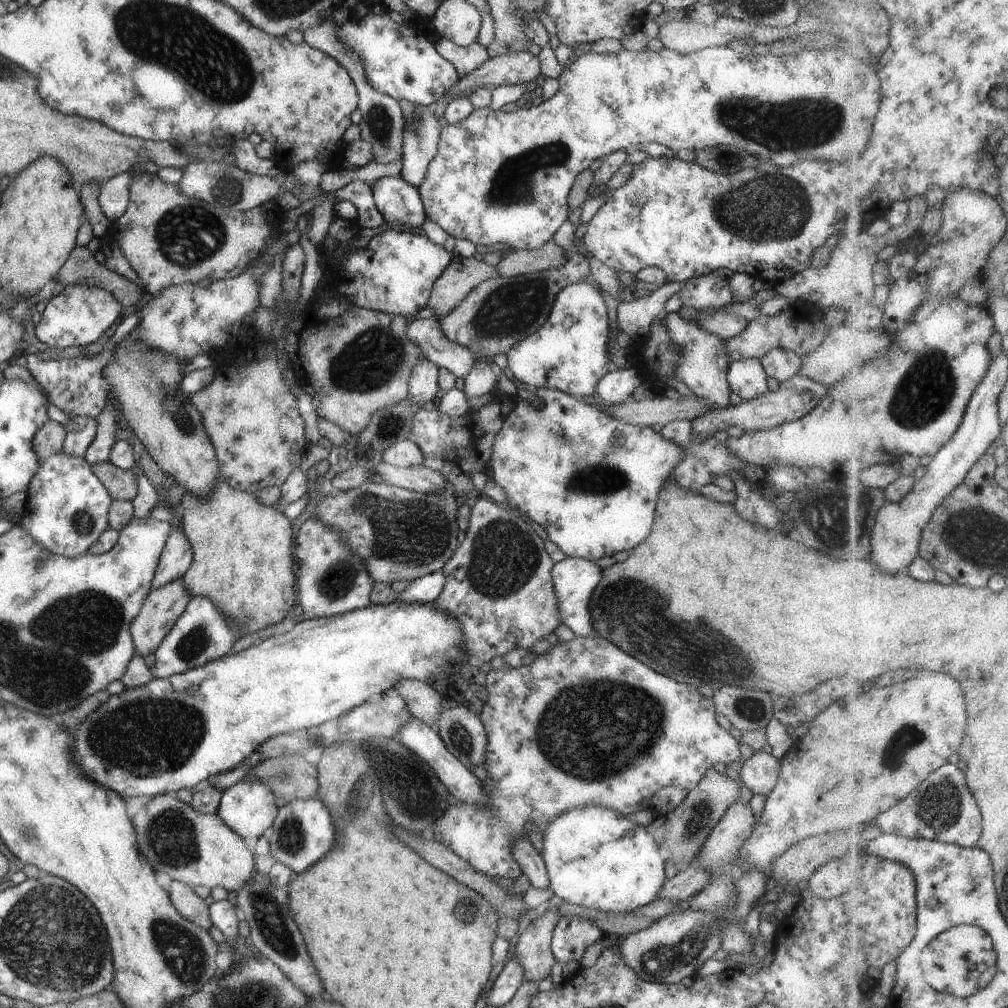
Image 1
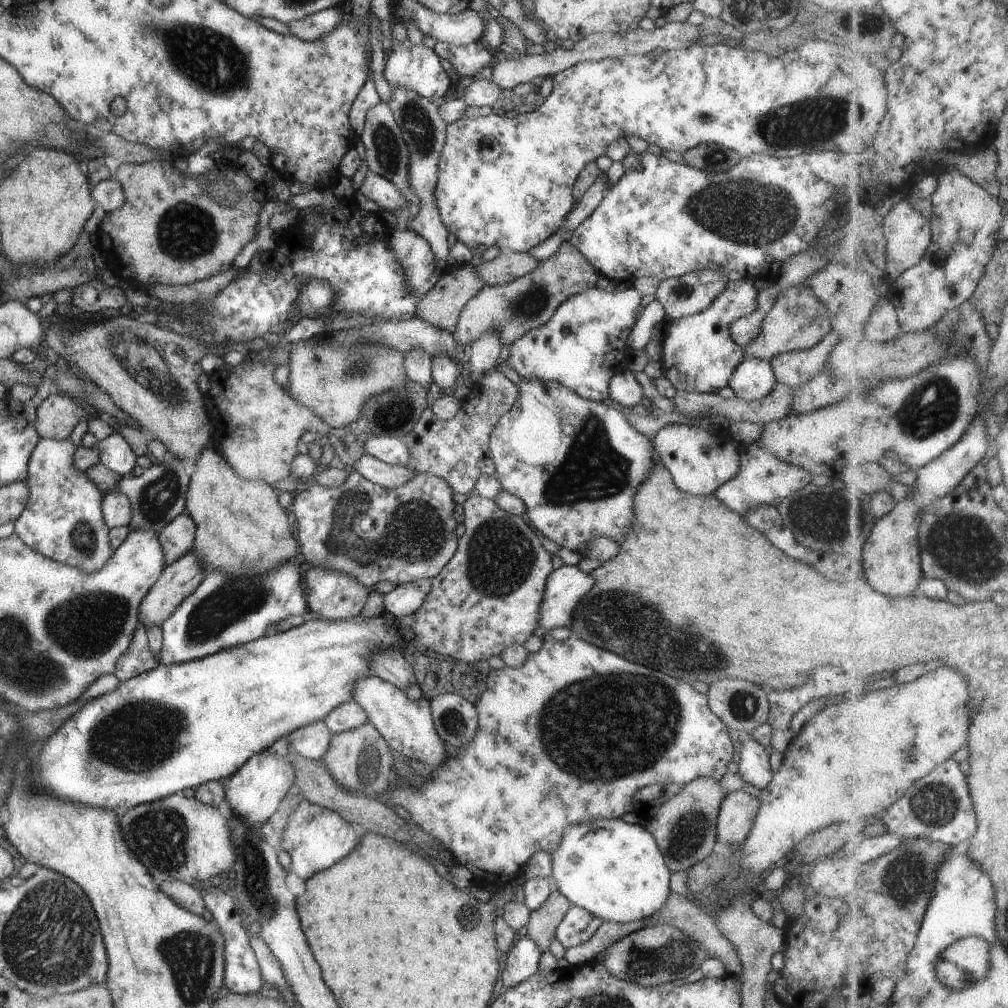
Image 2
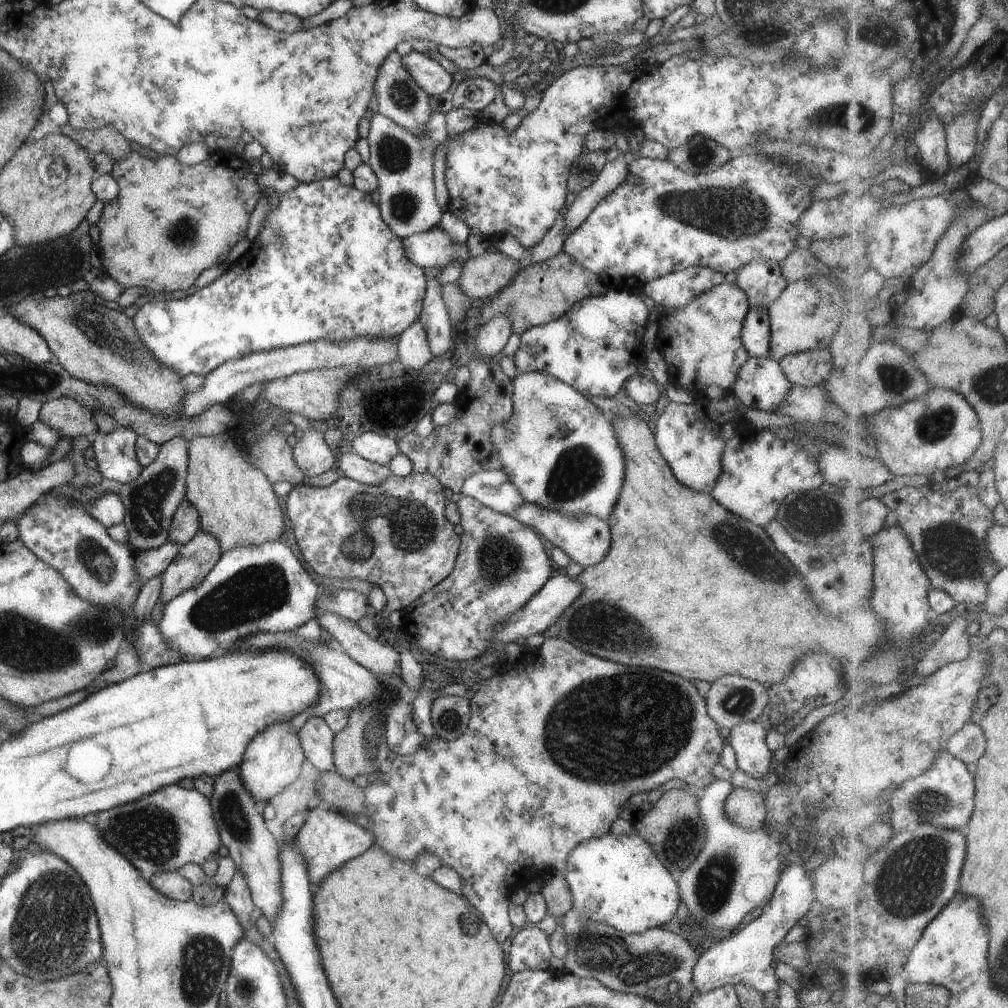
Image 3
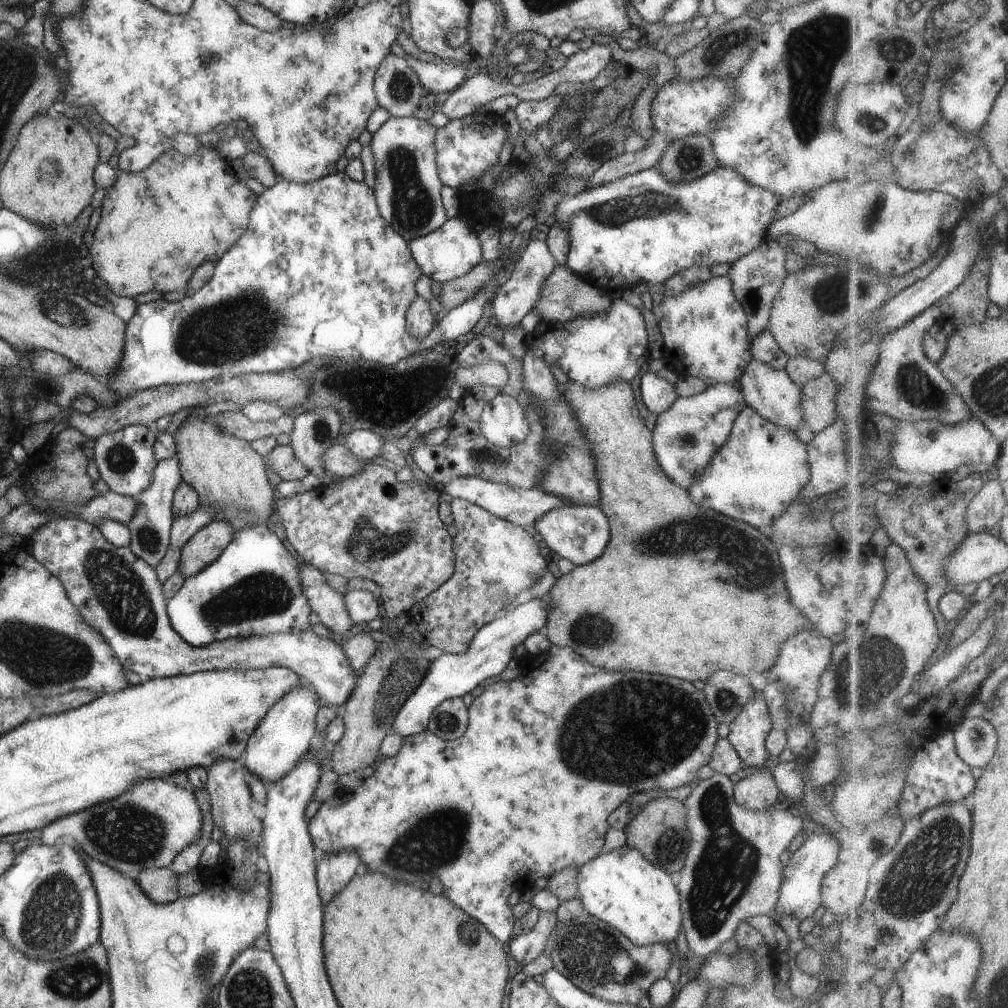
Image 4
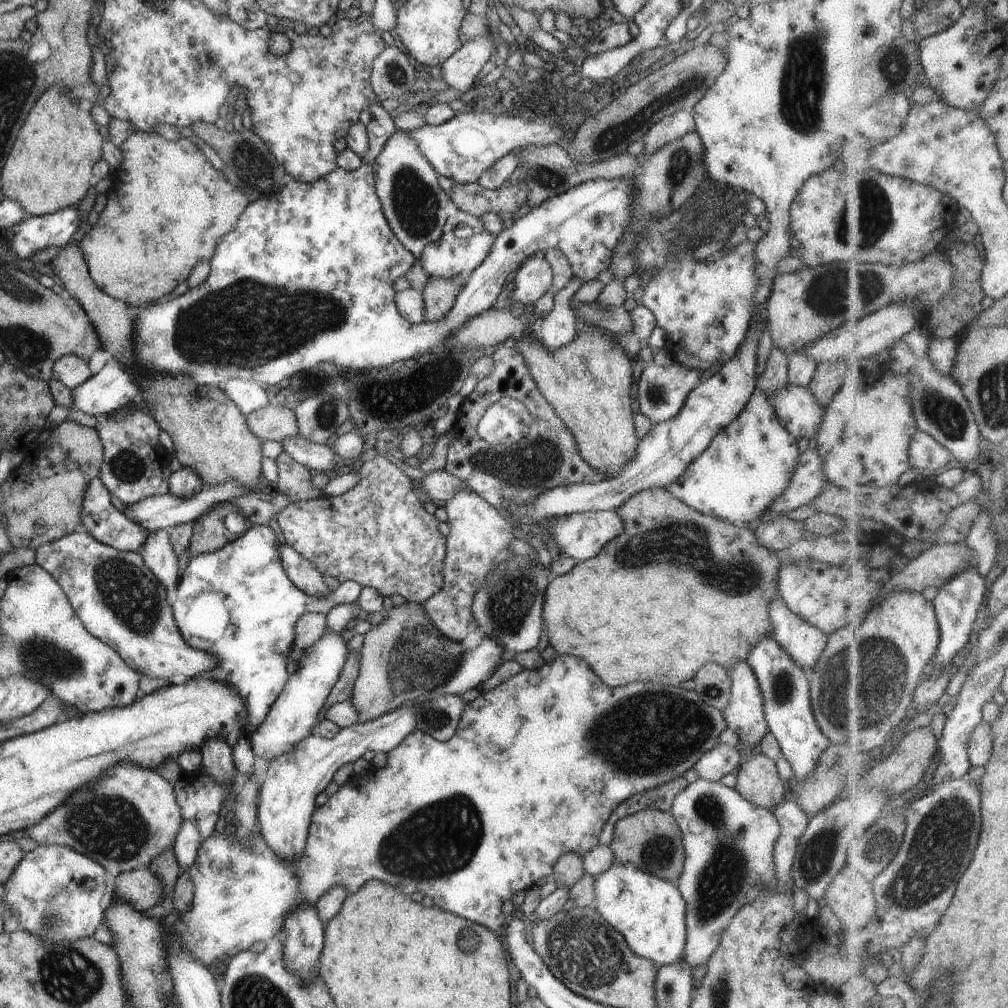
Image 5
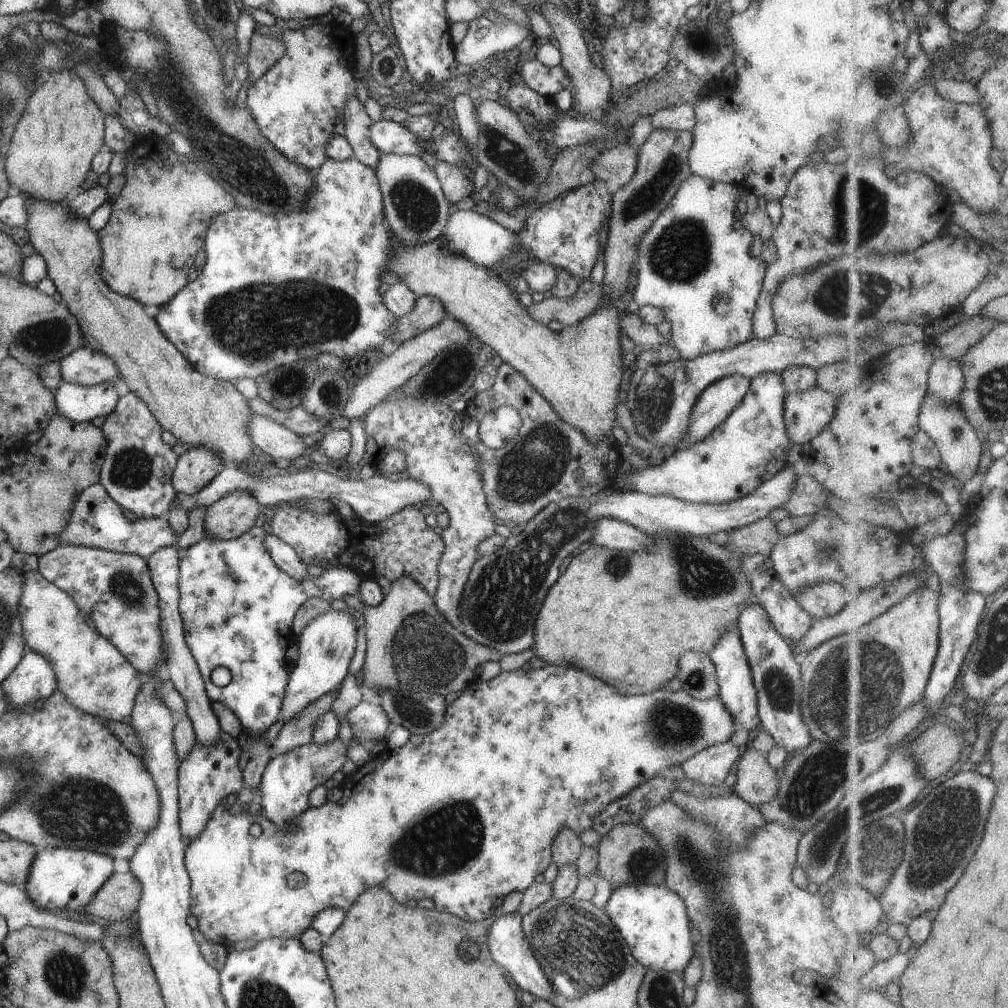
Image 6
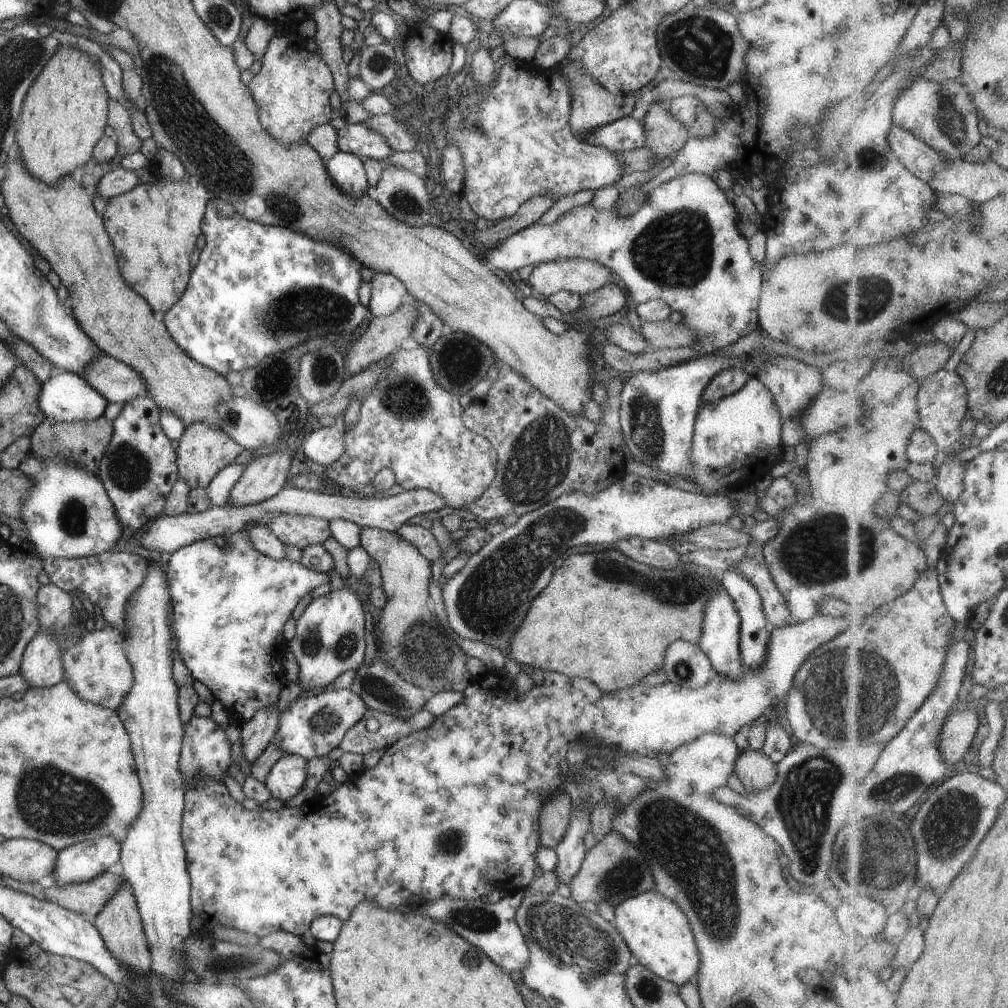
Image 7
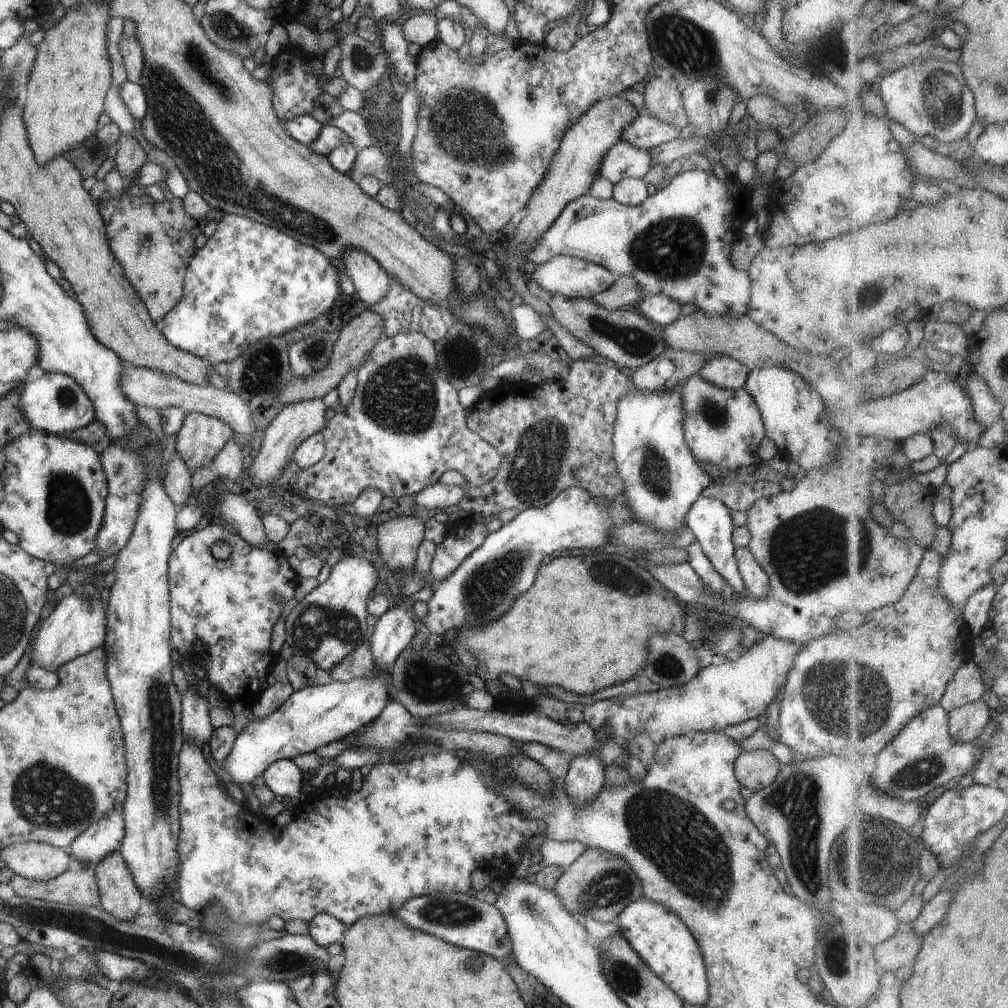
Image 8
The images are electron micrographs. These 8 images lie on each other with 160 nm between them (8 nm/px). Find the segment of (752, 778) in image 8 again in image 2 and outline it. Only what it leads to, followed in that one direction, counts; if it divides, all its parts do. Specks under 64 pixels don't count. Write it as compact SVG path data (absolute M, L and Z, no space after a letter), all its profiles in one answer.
M729 791L716 816L716 841L725 846L739 844L751 830L760 800L743 791Z

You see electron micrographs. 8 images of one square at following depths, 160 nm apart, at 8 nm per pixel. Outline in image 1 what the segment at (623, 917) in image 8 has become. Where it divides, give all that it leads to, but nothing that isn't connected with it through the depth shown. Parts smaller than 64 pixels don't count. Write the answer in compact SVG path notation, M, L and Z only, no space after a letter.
M583 806L561 812L551 820L542 836L541 858L545 864L548 888L564 903L593 908L607 914L631 912L657 898L657 890L665 882L664 861L657 844L645 827L637 826L630 817L601 806Z

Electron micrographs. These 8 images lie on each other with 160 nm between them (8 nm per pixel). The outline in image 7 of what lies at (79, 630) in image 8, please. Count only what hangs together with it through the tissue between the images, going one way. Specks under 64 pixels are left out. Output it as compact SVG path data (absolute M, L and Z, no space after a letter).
M39 630L24 647L19 673L29 687L51 687L62 677L61 646L57 636Z

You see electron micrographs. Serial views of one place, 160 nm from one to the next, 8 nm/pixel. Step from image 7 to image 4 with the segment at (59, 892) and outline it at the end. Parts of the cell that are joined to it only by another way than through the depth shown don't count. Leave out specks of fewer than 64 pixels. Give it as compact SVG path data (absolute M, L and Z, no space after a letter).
M166 867L139 870L135 874L135 884L151 902L166 904L175 901L177 896L176 875Z

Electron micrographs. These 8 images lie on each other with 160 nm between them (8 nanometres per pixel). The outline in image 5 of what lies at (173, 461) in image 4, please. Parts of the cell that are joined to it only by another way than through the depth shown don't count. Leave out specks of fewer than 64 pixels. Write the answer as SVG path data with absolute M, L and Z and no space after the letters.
M165 527L150 530L136 550L166 591L176 587L179 576L177 555L169 544L168 532Z

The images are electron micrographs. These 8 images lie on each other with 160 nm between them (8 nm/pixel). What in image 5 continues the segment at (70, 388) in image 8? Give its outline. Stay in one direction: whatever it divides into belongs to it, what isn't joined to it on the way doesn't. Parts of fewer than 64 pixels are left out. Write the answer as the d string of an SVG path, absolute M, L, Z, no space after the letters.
M115 357L109 358L96 374L87 377L87 380L73 387L70 391L72 396L71 408L99 418L109 413L115 413L121 407L137 400L140 396L136 374L126 369L124 364Z

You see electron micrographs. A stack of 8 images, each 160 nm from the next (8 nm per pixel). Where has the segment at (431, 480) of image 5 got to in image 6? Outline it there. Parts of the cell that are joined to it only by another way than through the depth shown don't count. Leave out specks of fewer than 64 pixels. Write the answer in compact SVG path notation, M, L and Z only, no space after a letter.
M225 465L222 470L219 470L215 477L207 486L203 486L197 494L181 500L181 508L185 512L191 512L195 506L209 507L213 502L219 500L233 490L243 490L249 492L258 505L270 506L276 505L281 502L291 502L299 498L307 499L322 499L323 501L337 501L347 504L357 519L365 520L365 522L376 523L391 514L401 510L405 506L415 505L418 506L419 502L423 500L431 500L431 492L425 484L415 482L413 478L403 478L403 480L387 480L386 477L381 475L374 475L371 478L360 479L354 474L347 480L341 479L338 476L332 476L326 472L315 469L302 469L299 471L293 470L288 476L273 476L273 477L260 477L258 473L245 474L241 470L237 470L236 466Z

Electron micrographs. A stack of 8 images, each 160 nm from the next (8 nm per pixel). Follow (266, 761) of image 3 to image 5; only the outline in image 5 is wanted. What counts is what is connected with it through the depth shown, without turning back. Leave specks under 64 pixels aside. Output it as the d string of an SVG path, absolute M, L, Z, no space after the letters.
M340 632L326 633L304 650L302 658L297 662L297 669L288 674L287 682L271 703L261 724L247 736L254 755L269 762L289 752L294 744L311 735L310 730L318 722L317 715L341 670L347 652L347 643L341 640Z

